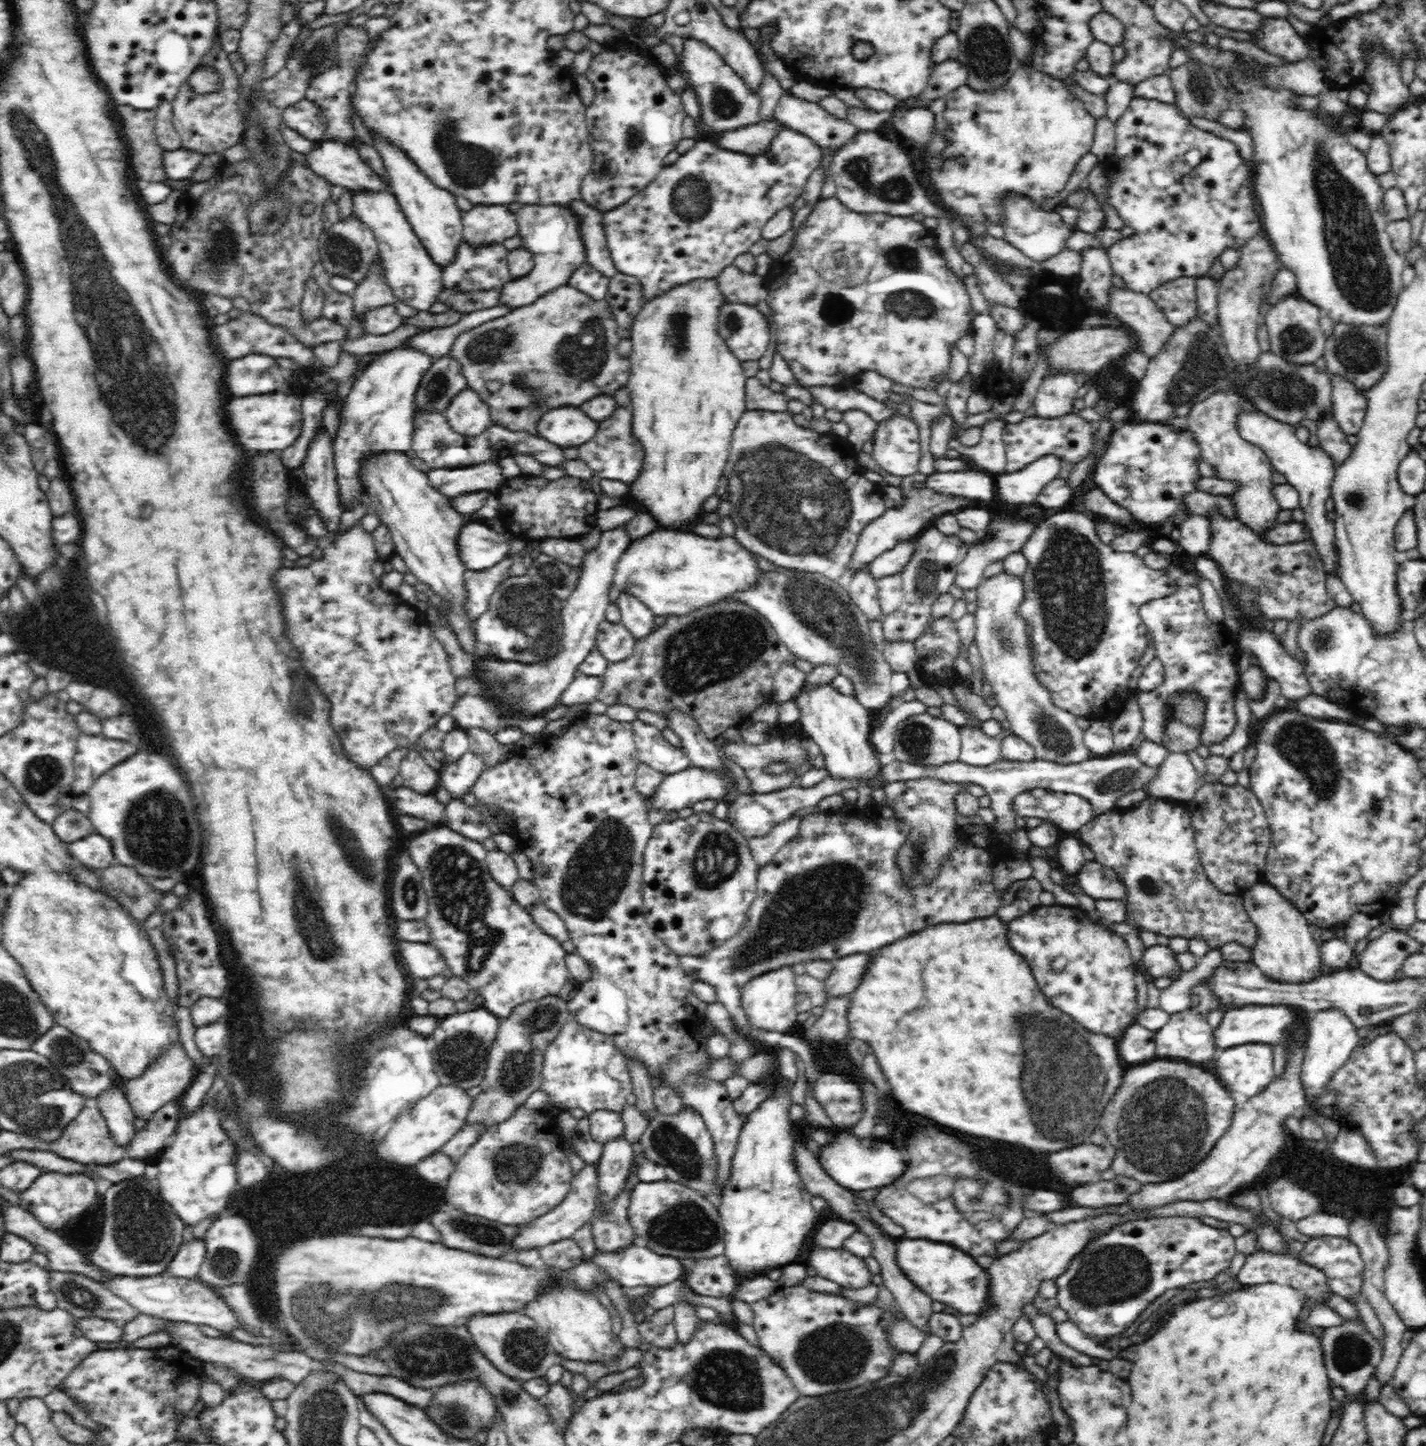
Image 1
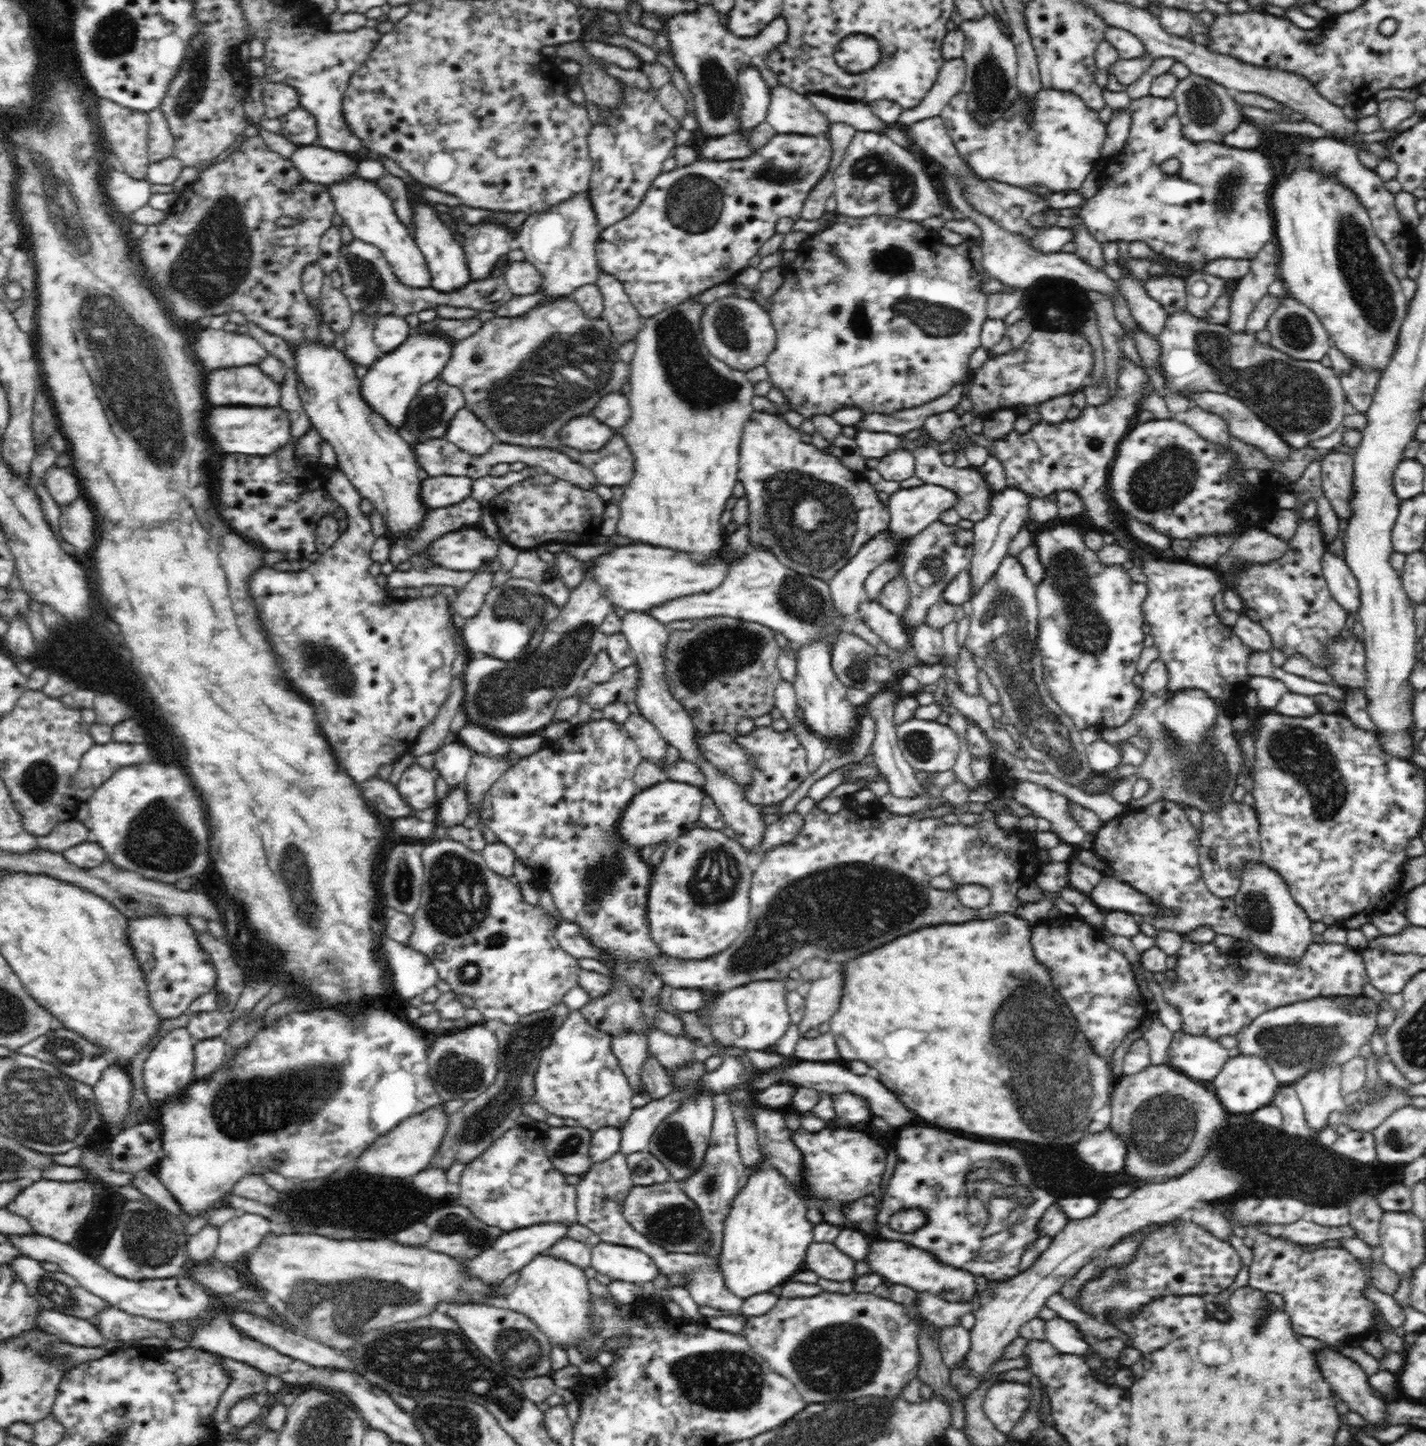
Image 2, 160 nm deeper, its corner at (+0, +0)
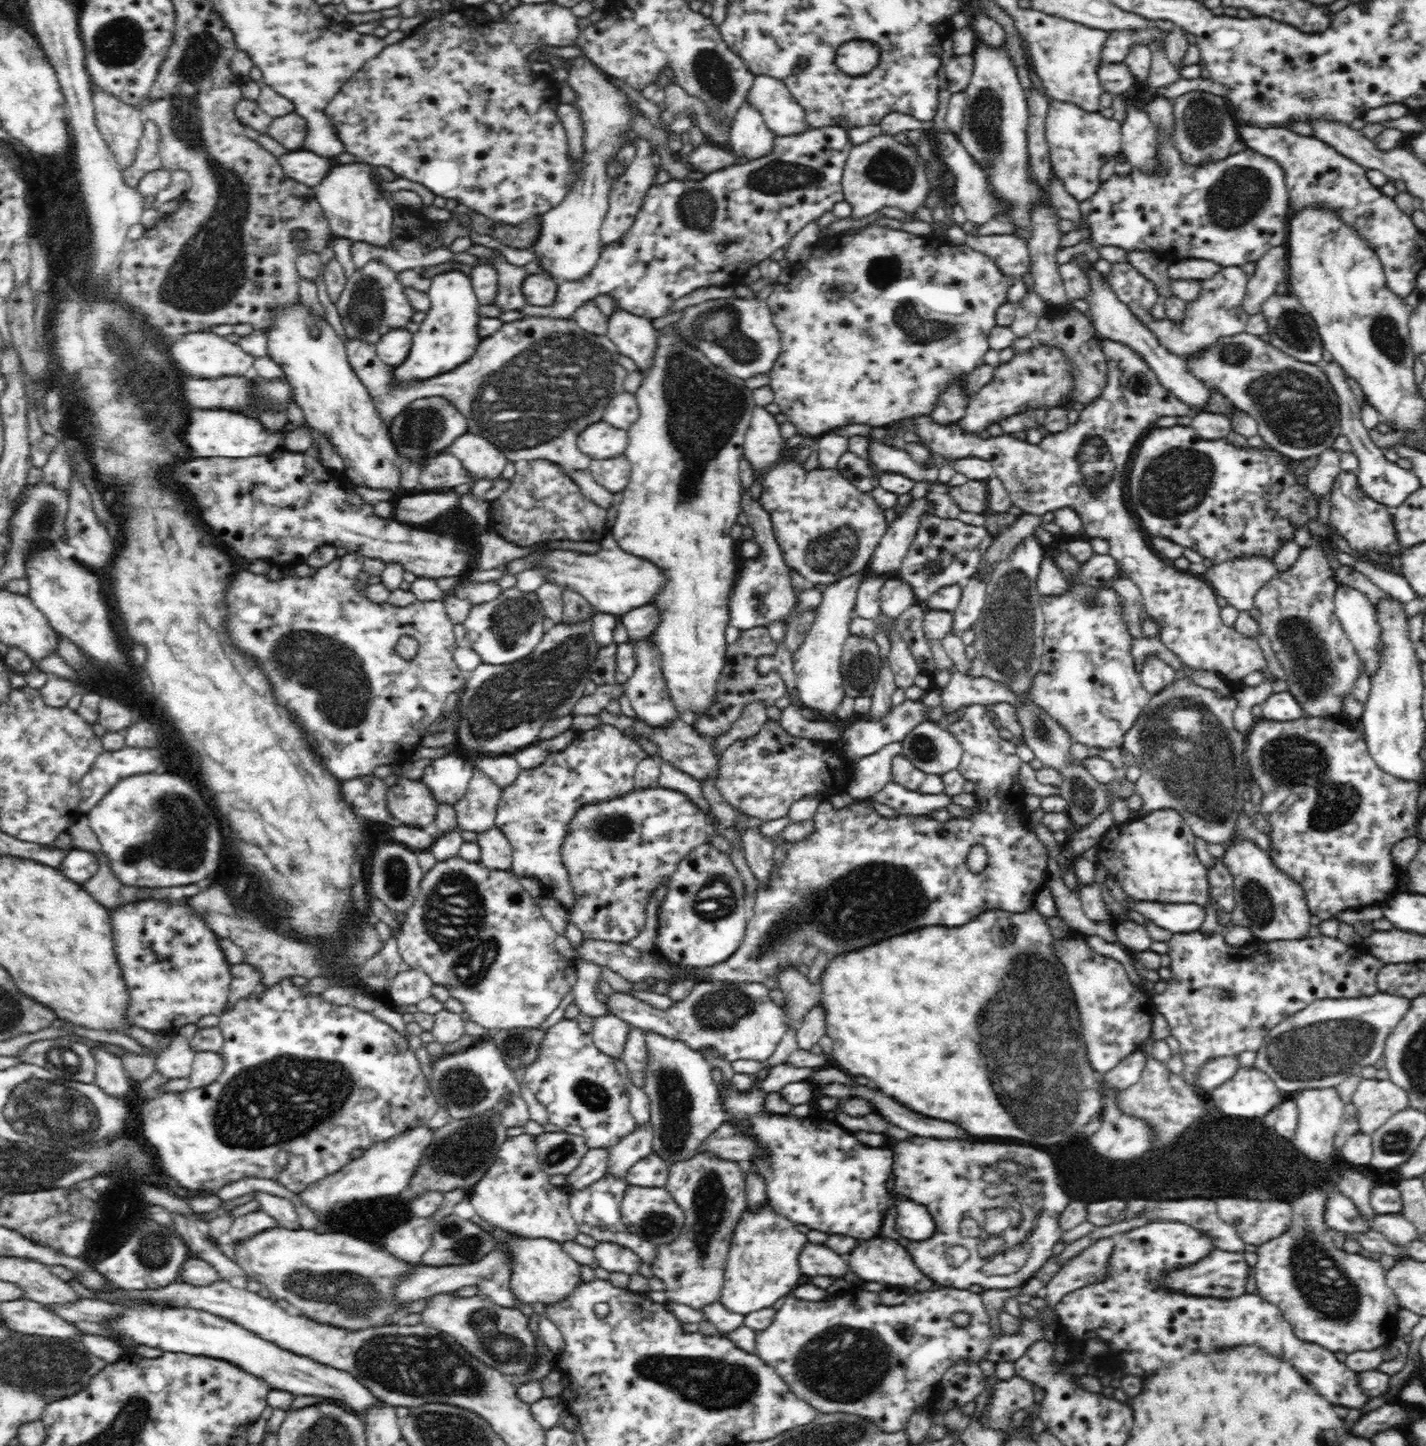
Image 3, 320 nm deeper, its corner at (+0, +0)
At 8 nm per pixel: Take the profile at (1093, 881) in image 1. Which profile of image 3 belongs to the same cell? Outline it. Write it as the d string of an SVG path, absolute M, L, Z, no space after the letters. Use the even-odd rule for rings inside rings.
M1132 902L1136 912L1143 914L1147 920L1153 920L1158 926L1171 930L1173 933L1198 931L1206 918L1204 907L1196 904L1157 904L1156 902Z

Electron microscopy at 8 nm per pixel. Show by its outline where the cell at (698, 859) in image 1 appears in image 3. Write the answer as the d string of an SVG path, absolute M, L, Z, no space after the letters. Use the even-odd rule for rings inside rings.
M707 839L700 846L693 848L677 865L677 869L673 872L668 884L668 890L664 890L664 902L660 902L659 913L656 914L656 938L655 938L655 952L662 956L665 960L676 963L683 967L706 968L714 966L716 963L724 962L725 959L730 958L742 942L747 931L748 912L752 912L752 900L747 897L745 885L742 883L742 877L738 873L738 869L733 865L732 857L724 854L724 850L720 850L720 846L713 846L712 841Z

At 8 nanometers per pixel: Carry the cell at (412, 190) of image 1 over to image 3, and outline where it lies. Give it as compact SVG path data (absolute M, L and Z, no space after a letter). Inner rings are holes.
M457 271L438 274L432 279L427 294L431 306L425 313L419 331L413 334L412 350L400 366L393 368L394 384L423 381L454 370L461 363L469 362L477 351L482 337L478 334L478 322L482 320L480 304L475 296L471 278Z

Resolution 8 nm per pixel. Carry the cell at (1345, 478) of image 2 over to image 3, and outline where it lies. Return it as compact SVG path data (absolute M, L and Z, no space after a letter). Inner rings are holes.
M1342 471L1336 475L1331 490L1331 512L1329 524L1346 539L1352 550L1363 557L1367 564L1380 571L1390 572L1393 557L1401 554L1402 548L1397 539L1397 532L1393 516L1386 511L1386 507L1364 493L1359 486L1359 479L1355 472Z

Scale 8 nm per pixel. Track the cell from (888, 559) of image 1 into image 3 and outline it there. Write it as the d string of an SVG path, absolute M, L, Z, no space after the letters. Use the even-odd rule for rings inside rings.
M867 575L860 583L856 602L854 604L855 616L874 620L881 613L880 590L886 575Z

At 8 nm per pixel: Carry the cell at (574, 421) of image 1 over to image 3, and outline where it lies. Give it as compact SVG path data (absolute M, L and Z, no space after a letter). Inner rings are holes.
M596 422L577 435L578 448L592 459L611 459L625 455L628 446L628 431L606 422Z

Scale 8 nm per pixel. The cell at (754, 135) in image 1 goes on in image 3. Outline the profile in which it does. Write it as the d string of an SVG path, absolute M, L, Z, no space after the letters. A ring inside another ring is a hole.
M703 143L695 148L684 160L690 169L710 174L731 165L736 160L736 155L731 148L718 147L718 145Z

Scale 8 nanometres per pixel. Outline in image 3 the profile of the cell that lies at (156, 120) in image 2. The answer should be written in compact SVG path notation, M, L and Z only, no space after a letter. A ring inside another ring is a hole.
M145 120L142 138L130 166L120 166L120 173L126 185L134 188L139 180L149 172L162 169L158 157L158 129L152 121Z

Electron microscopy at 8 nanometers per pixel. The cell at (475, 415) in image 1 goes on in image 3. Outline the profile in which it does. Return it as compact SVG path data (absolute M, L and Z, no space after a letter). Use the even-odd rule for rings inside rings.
M466 431L448 450L474 475L475 481L490 479L493 484L495 480L502 480L508 459L495 443L482 435Z

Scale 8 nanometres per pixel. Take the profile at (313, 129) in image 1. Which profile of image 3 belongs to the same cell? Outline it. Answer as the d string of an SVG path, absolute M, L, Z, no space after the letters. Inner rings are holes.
M295 112L271 119L263 134L278 141L289 151L300 150L306 136L306 124L300 115Z

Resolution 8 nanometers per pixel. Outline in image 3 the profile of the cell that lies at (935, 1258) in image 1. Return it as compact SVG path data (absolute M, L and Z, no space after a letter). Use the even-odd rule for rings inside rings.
M874 1238L874 1240L868 1240L860 1246L856 1246L856 1250L852 1250L852 1254L848 1254L848 1270L858 1274L862 1280L888 1287L913 1288L919 1291L927 1291L936 1287L930 1278L926 1278L916 1268L916 1264L912 1262L912 1257L906 1248L902 1248L894 1240L886 1240L886 1238Z

